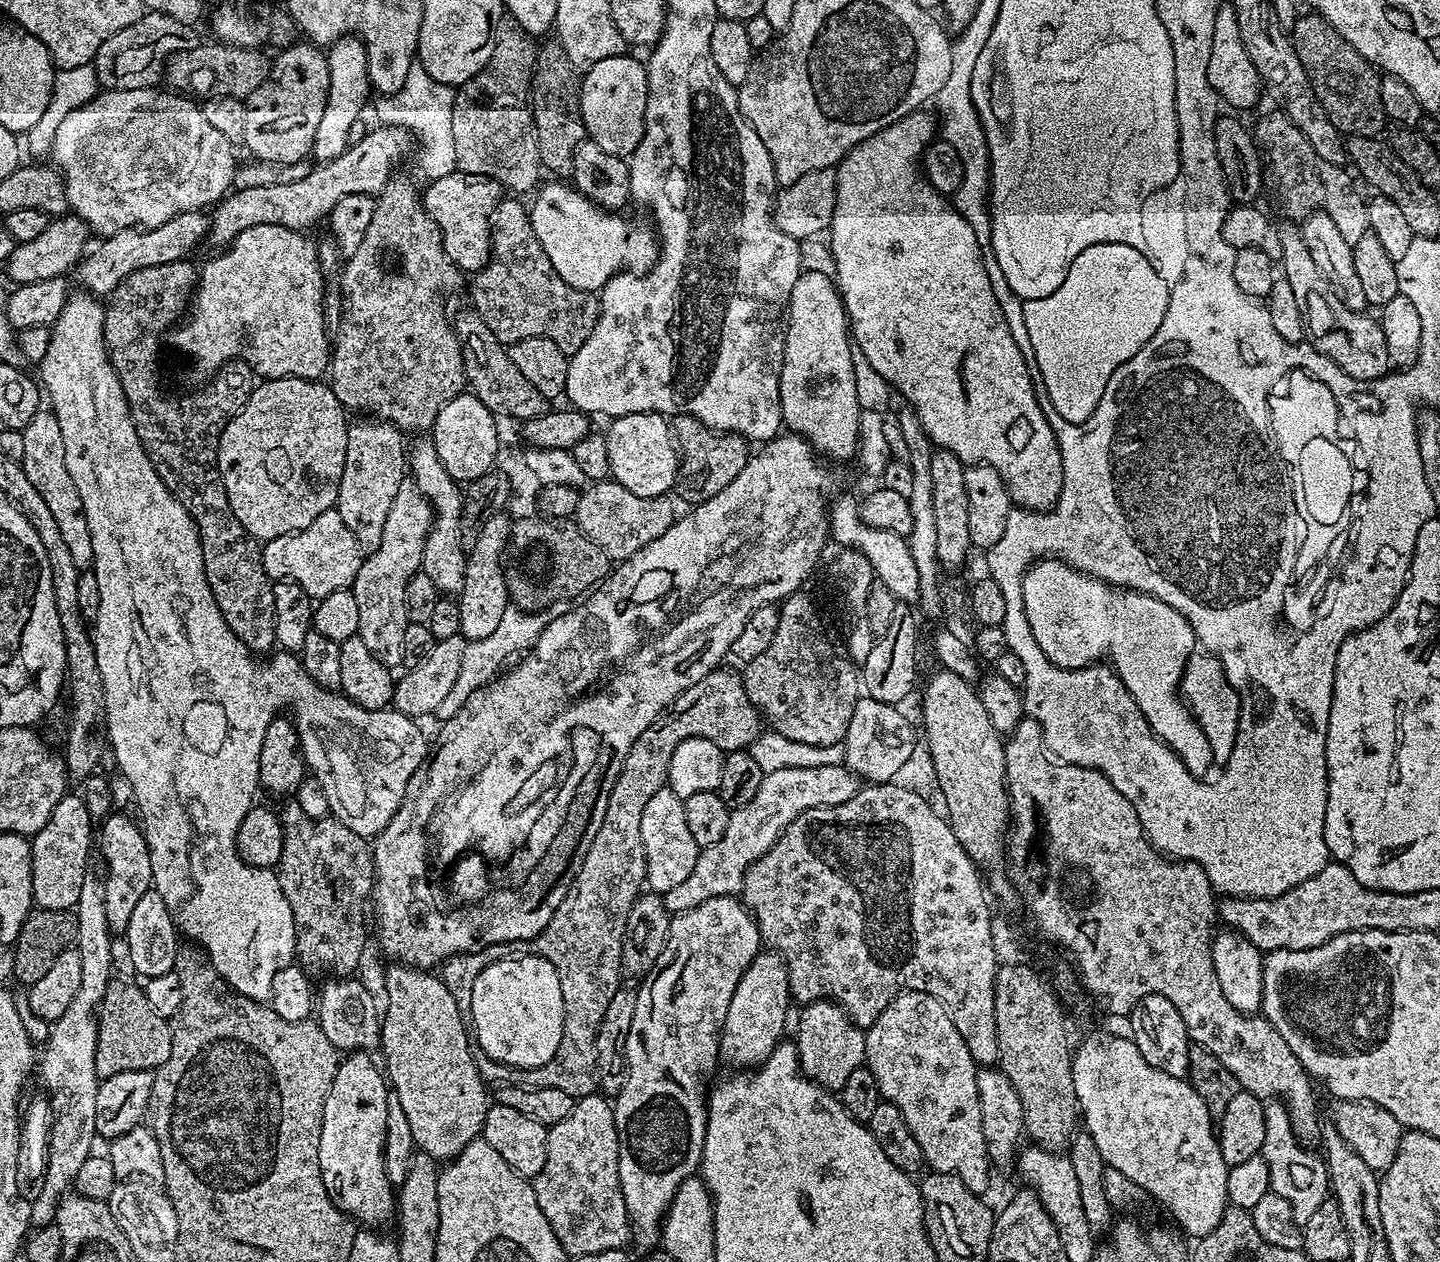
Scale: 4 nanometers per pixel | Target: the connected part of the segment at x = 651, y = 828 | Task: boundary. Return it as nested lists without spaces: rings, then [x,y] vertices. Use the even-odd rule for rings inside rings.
[[[665,787],[646,802],[646,810],[642,812],[642,844],[646,850],[647,887],[657,894],[674,890],[674,886],[682,886],[686,878],[690,878],[690,870],[694,870],[694,862],[698,862],[701,847],[690,834],[690,825],[686,820],[684,801],[674,794],[674,790]]]

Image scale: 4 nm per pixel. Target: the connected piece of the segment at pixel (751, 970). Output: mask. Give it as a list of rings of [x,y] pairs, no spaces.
[[[761,950],[754,962],[750,962],[746,974],[742,974],[734,998],[730,998],[730,1010],[726,1010],[724,1030],[720,1034],[720,1060],[733,1064],[736,1070],[752,1070],[764,1064],[785,1039],[788,1004],[792,1003],[787,962],[775,950]]]

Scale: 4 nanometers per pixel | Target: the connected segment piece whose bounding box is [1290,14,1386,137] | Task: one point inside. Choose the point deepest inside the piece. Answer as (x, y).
(1348, 86)

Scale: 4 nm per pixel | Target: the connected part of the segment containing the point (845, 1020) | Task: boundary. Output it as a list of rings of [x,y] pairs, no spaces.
[[[814,1000],[803,1005],[800,1025],[796,1028],[794,1043],[800,1056],[800,1069],[804,1075],[829,1090],[844,1087],[846,1078],[865,1063],[865,1029],[858,1027],[848,1017],[848,1011],[834,1000]]]

